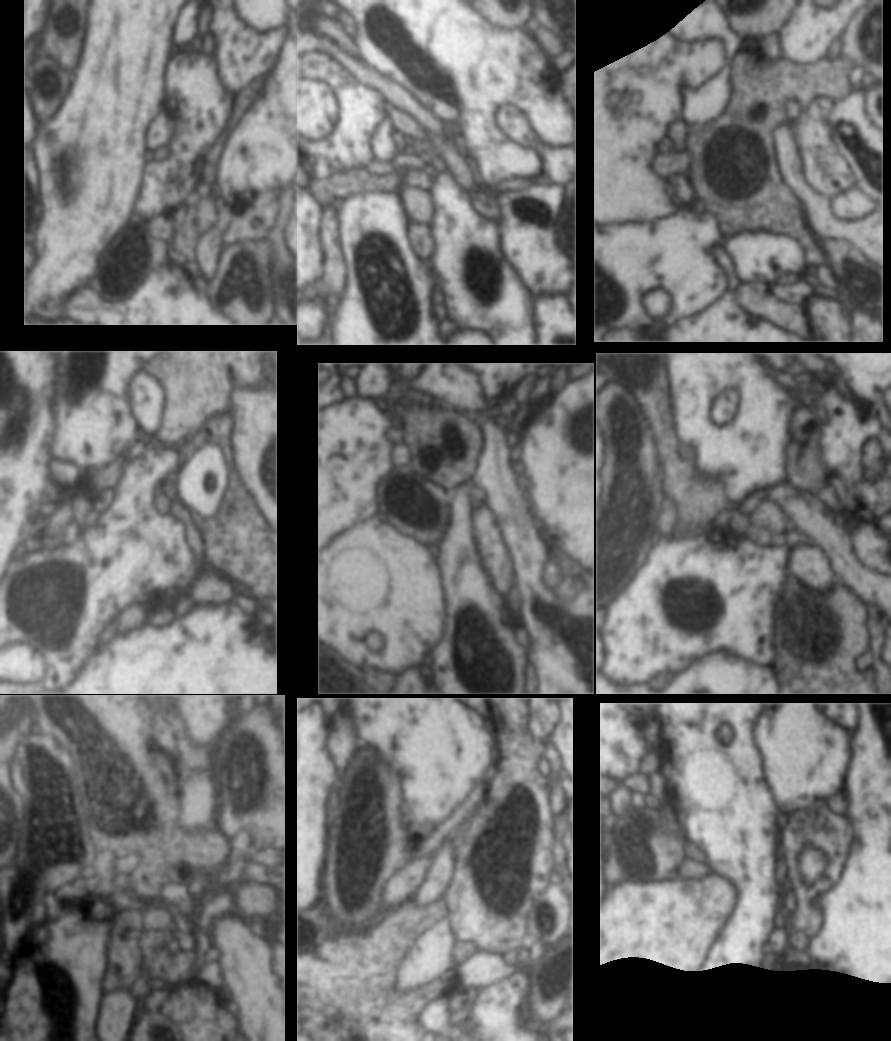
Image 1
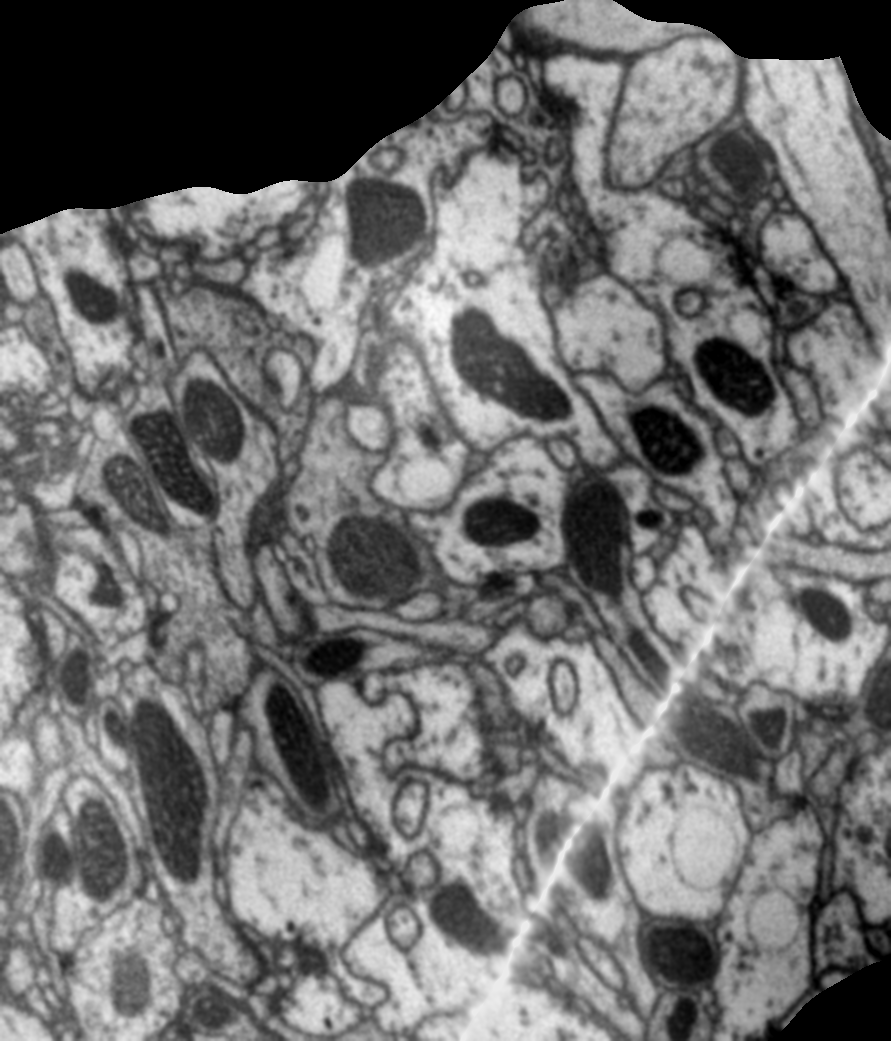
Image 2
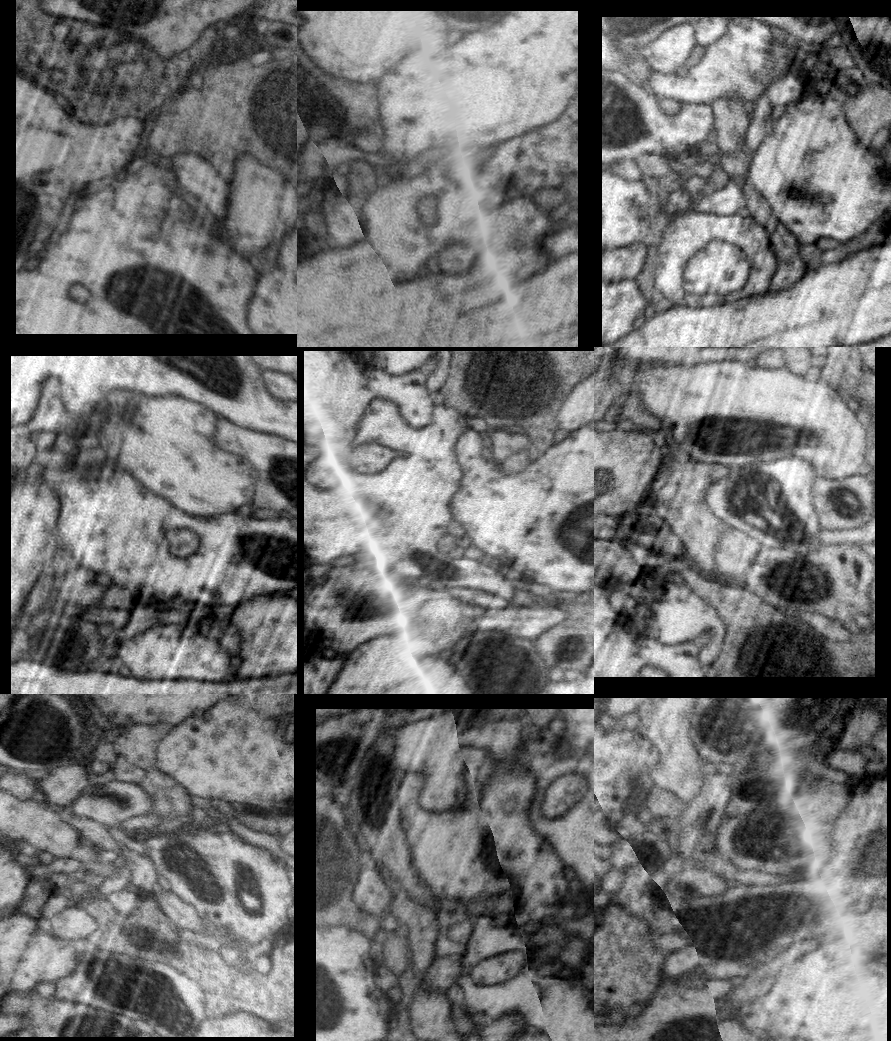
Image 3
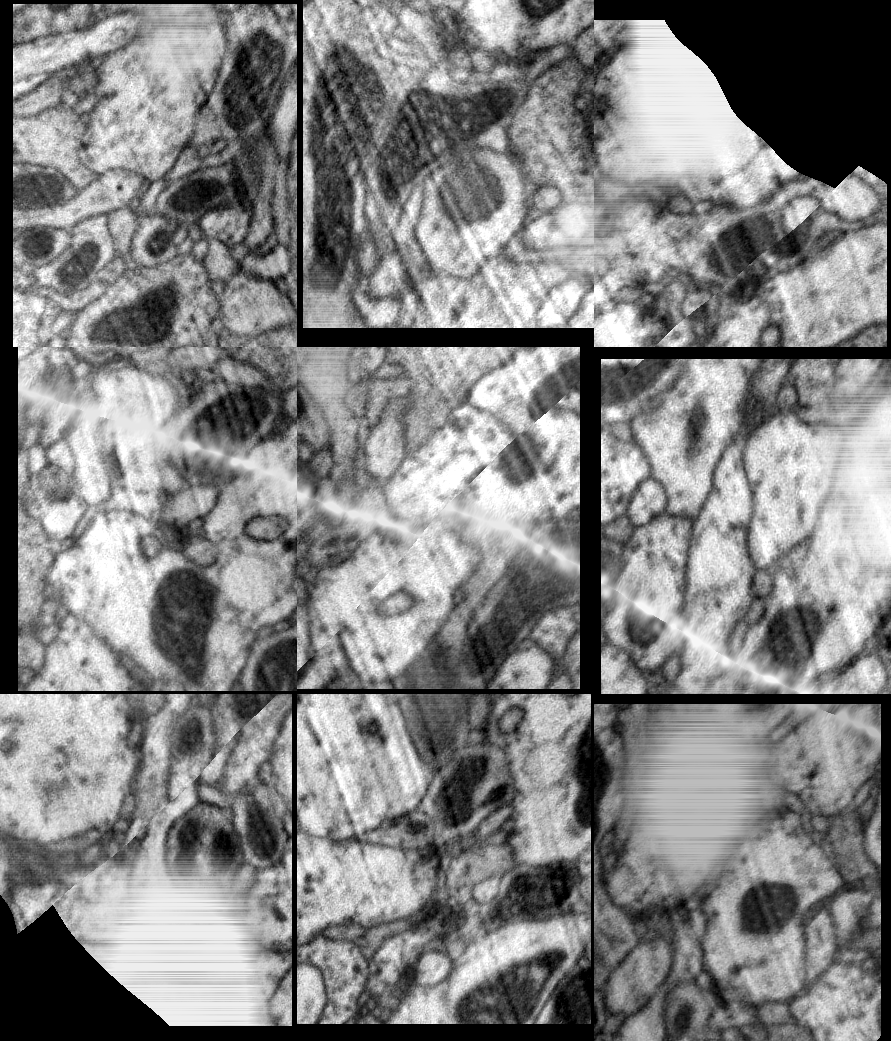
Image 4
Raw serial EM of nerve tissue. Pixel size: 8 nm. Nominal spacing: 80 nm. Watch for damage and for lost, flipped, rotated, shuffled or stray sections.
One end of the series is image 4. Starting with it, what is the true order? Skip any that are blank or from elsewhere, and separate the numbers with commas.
4, 1, 2, 3

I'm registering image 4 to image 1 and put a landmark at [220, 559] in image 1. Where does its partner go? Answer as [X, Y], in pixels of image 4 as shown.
[593, 163]

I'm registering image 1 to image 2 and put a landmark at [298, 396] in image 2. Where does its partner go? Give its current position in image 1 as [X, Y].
[194, 453]

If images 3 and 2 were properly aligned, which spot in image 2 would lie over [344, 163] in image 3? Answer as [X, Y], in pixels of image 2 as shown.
[804, 777]

